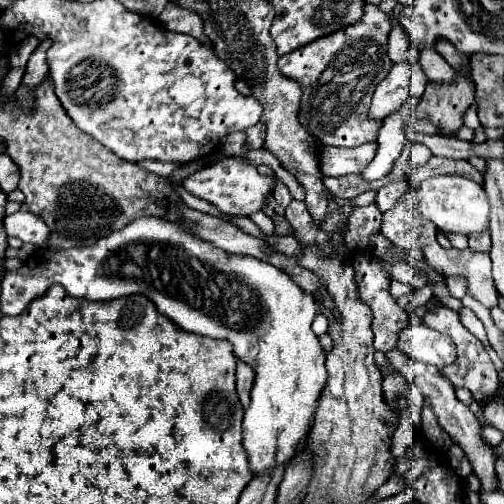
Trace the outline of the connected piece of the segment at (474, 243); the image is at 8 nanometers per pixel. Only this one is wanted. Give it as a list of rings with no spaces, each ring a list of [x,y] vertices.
[[[472,234],[470,248],[474,252],[488,252],[490,250],[490,234]]]

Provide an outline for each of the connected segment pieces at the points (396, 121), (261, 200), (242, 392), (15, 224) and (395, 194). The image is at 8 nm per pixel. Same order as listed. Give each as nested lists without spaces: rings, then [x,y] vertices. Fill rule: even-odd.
[[[410,96],[408,102],[396,110],[394,114],[390,114],[388,118],[382,120],[382,128],[378,134],[378,152],[374,156],[374,160],[366,166],[361,172],[361,176],[366,180],[376,180],[386,176],[392,170],[392,164],[396,162],[396,158],[400,156],[404,144],[406,144],[406,136],[404,136],[404,124],[414,120],[414,110],[418,106],[418,98]]]
[[[232,156],[232,158],[224,158],[224,160],[218,160],[210,166],[206,166],[206,168],[196,170],[194,174],[190,174],[182,180],[182,186],[192,196],[210,202],[212,206],[216,206],[218,210],[222,210],[226,214],[250,216],[268,204],[268,196],[272,194],[276,180],[272,176],[258,174],[256,168],[246,158]]]
[[[238,362],[236,384],[238,384],[238,396],[240,396],[242,406],[250,404],[250,390],[252,390],[252,384],[254,384],[254,370],[250,366]]]
[[[28,210],[6,216],[4,228],[6,228],[8,236],[16,236],[24,244],[34,244],[38,248],[44,248],[46,240],[50,238],[50,230],[48,230],[46,222],[42,222],[42,218],[38,218],[36,214],[28,212]]]
[[[404,180],[386,184],[384,188],[380,188],[380,190],[376,192],[376,200],[374,200],[374,204],[378,206],[380,212],[386,212],[386,210],[390,210],[390,208],[398,202],[398,198],[400,198],[406,190],[408,190],[408,184],[406,184]]]

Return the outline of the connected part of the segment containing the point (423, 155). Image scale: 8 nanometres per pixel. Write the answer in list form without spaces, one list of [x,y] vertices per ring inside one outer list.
[[[412,144],[412,148],[410,148],[410,158],[412,158],[412,162],[416,164],[416,166],[422,166],[422,164],[426,164],[430,158],[432,158],[432,152],[424,146],[424,144]]]

